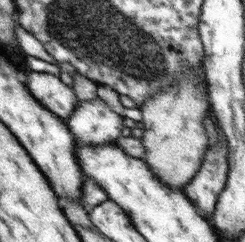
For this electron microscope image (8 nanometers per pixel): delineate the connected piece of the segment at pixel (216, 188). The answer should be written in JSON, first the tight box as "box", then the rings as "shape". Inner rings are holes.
{"box":[182,137,228,220],"shape":[[[225,137],[222,142],[206,151],[201,167],[182,189],[187,199],[206,220],[212,219],[219,195],[225,188],[228,169],[228,143]]]}

